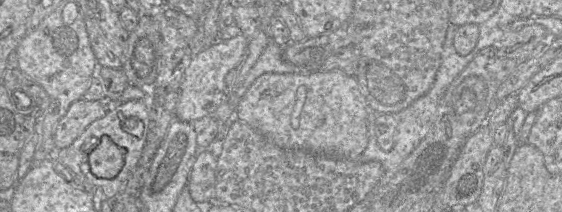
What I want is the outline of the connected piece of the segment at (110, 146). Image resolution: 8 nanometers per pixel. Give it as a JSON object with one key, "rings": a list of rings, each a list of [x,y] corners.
{"rings":[[[107,136],[92,150],[88,158],[89,166],[94,175],[99,178],[115,178],[124,165],[124,154]]]}

